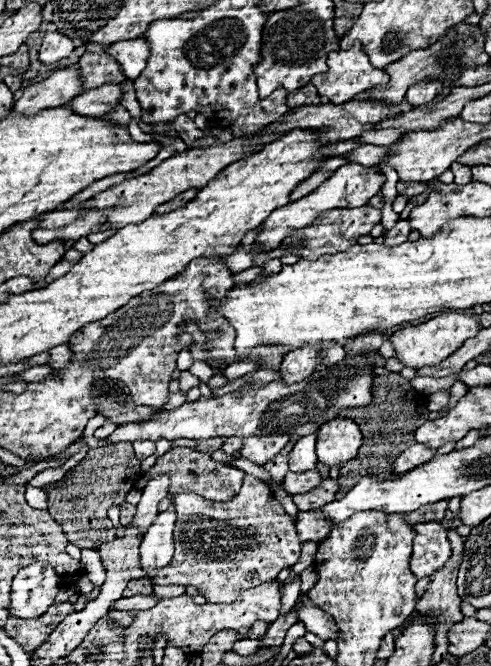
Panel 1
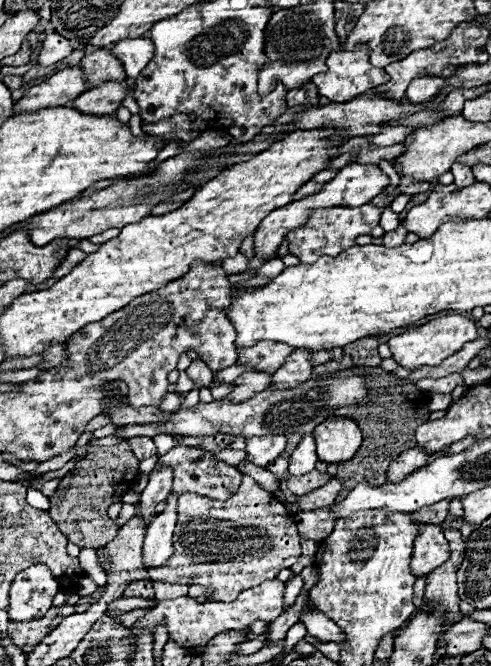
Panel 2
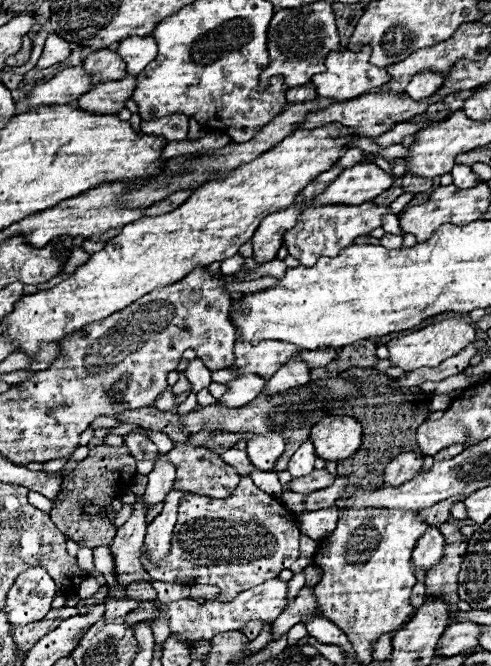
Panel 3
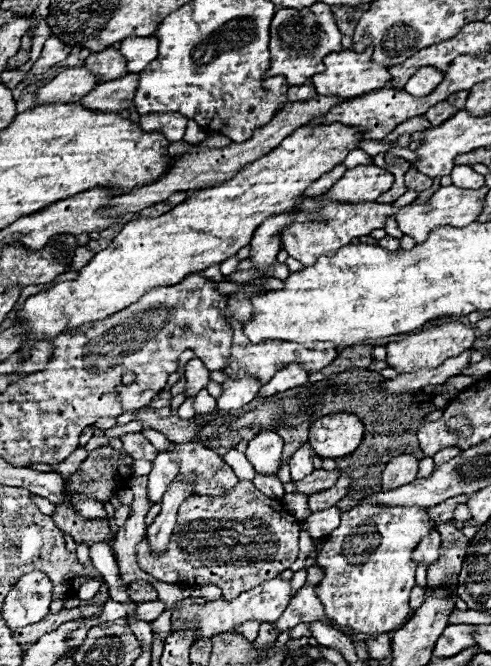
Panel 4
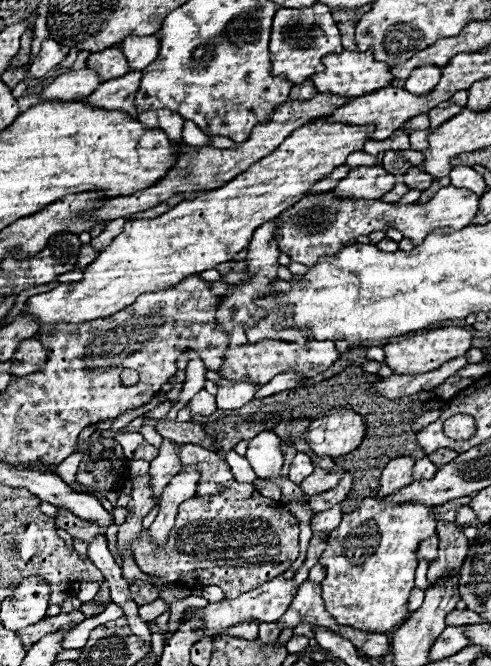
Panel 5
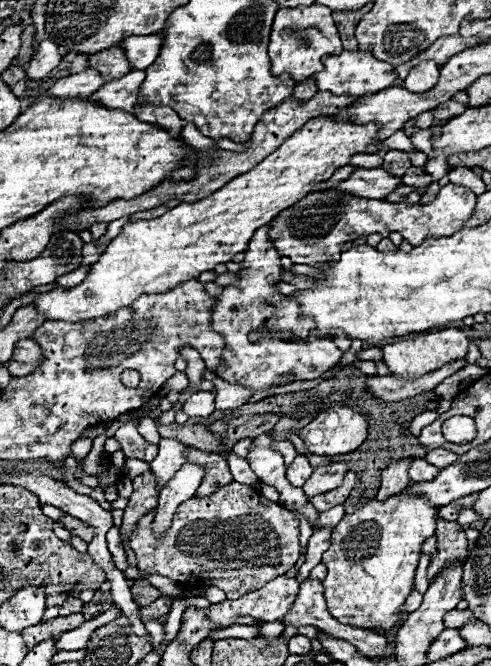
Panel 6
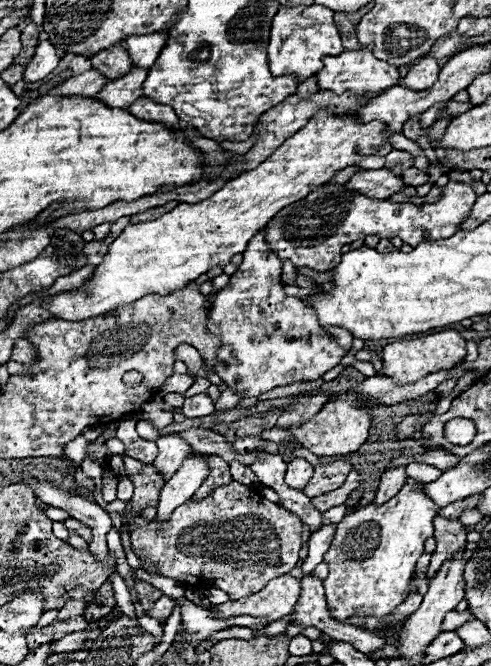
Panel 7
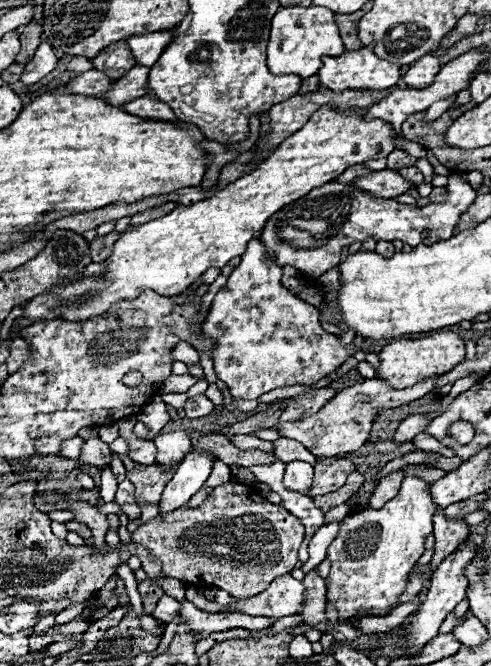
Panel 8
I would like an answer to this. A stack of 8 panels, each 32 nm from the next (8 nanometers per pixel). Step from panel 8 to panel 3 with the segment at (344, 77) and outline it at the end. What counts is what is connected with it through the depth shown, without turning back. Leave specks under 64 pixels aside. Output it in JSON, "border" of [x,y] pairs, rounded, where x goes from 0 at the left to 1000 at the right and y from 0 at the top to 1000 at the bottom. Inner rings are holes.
{"border":[[[741,69],[733,78],[713,78],[713,75],[672,78],[672,81],[664,84],[660,96],[664,96],[668,105],[664,105],[660,111],[635,114],[635,126],[644,129],[644,135],[648,135],[652,144],[684,147],[688,153],[729,147],[729,144],[749,141],[754,135],[774,132],[774,129],[782,129],[786,123],[794,123],[794,111],[786,108],[786,102],[774,102],[774,99],[754,96],[754,69]]]}

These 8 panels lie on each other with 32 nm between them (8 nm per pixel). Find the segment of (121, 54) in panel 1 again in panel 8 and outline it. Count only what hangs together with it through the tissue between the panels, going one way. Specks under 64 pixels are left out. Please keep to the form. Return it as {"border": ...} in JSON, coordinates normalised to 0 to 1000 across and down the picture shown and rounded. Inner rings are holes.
{"border":[[[350,45],[305,48],[305,51],[261,57],[277,96],[285,96],[285,99],[314,96],[314,90],[322,90],[322,84],[330,81],[330,72],[338,72],[338,66],[346,66],[346,54],[350,54]]]}

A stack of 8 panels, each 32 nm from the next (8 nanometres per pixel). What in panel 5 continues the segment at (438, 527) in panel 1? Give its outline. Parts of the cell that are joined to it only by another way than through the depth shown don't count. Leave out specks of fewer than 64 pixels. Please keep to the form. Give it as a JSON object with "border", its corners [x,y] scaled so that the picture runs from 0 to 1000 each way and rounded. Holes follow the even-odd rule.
{"border":[[[884,802],[884,805],[868,808],[868,811],[855,817],[855,823],[851,823],[851,841],[868,838],[872,844],[880,844],[888,835],[892,835],[892,805]]]}

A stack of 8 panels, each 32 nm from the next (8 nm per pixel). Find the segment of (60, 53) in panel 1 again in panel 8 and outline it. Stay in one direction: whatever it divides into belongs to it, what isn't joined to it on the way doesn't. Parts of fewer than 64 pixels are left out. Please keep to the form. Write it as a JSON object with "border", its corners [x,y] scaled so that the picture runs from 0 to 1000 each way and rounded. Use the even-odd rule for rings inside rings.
{"border":[[[86,63],[69,81],[69,87],[53,96],[45,114],[41,114],[41,123],[45,126],[73,126],[77,120],[86,120],[94,111],[102,111],[110,102],[114,102],[114,81],[110,81],[110,72],[94,63]]]}

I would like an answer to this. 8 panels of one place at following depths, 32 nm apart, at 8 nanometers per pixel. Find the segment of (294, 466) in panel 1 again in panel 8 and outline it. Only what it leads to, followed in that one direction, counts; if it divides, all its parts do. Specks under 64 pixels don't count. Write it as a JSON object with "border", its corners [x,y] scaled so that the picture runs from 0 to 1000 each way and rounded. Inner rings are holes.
{"border":[[[591,694],[582,697],[582,709],[574,718],[574,727],[582,733],[591,733],[595,739],[615,739],[627,742],[631,739],[631,724],[640,718],[640,703],[627,694]]]}

